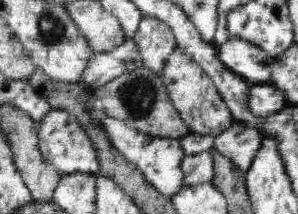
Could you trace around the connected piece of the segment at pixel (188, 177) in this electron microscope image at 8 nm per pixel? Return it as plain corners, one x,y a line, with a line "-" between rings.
209,152
199,153
198,155
183,154
179,160
181,169
181,189
191,189
195,185
212,182
213,163

